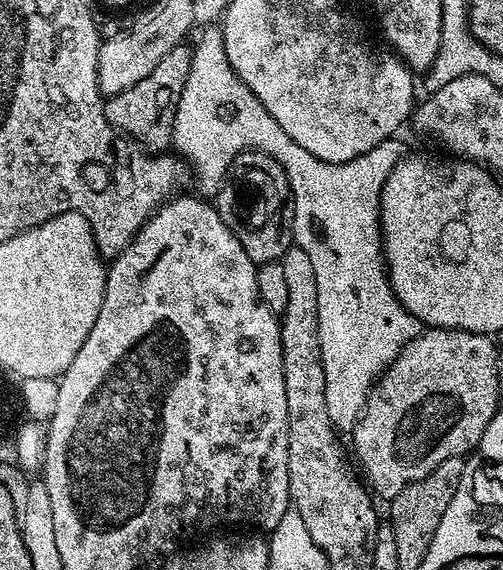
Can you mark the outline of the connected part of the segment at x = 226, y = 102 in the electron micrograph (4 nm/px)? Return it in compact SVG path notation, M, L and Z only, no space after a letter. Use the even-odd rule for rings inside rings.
M208 27L201 33L204 34L201 35L200 42L194 45L192 49L190 75L186 75L186 83L182 87L182 95L178 99L178 107L174 115L174 127L172 128L171 148L186 162L191 176L194 178L194 185L196 181L197 187L201 189L197 190L204 195L215 194L224 181L224 176L230 167L230 163L240 153L249 151L265 153L274 158L286 171L286 179L292 188L292 240L295 248L306 251L306 256L308 256L310 263L314 267L314 279L318 282L318 339L322 347L322 371L326 371L326 411L330 411L330 419L334 428L338 431L351 431L356 425L356 420L360 418L361 411L364 409L368 392L372 390L376 380L380 378L380 374L422 332L421 321L414 315L410 315L410 311L406 311L406 307L402 307L402 303L394 295L392 285L388 282L388 274L384 263L384 251L380 240L380 196L382 195L382 187L386 183L390 171L394 171L394 167L405 156L406 150L404 150L404 145L400 142L400 139L393 139L378 143L370 151L366 151L366 155L358 155L341 165L331 165L325 161L320 161L314 155L310 155L310 151L306 151L306 147L298 147L298 143L294 143L294 139L290 139L290 135L286 135L286 131L282 131L282 127L278 127L278 119L274 119L274 115L270 115L270 111L266 111L266 107L262 107L262 103L258 103L254 91L250 91L250 87L246 87L246 83L242 83L242 79L238 79L234 67L230 67L230 59L226 59L226 47L224 46L224 40L219 28Z

